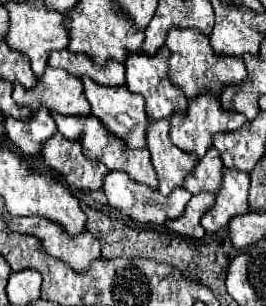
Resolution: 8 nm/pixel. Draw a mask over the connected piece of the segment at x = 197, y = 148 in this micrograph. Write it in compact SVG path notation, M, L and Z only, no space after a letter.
M202 92L194 100L188 100L188 108L184 116L174 116L170 138L180 150L192 152L198 158L202 158L206 150L212 146L214 134L238 130L240 126L244 126L244 122L246 122L246 116L238 116L238 112L226 112L220 104L220 98L214 92Z

